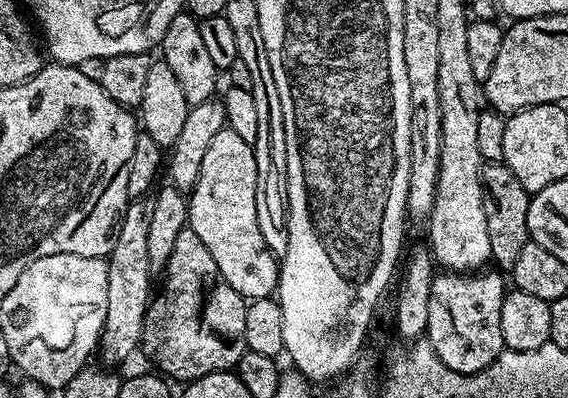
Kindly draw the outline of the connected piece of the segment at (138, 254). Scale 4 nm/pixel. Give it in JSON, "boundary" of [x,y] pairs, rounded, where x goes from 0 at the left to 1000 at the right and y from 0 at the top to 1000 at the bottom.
{"boundary":[[[268,490],[243,495],[229,505],[217,553],[204,580],[201,623],[188,646],[190,766],[181,834],[176,844],[173,887],[180,917],[202,925],[217,912],[243,872],[250,867],[254,799],[269,751],[266,734],[266,691],[269,676],[262,658],[262,575],[271,545],[275,503]]]}

